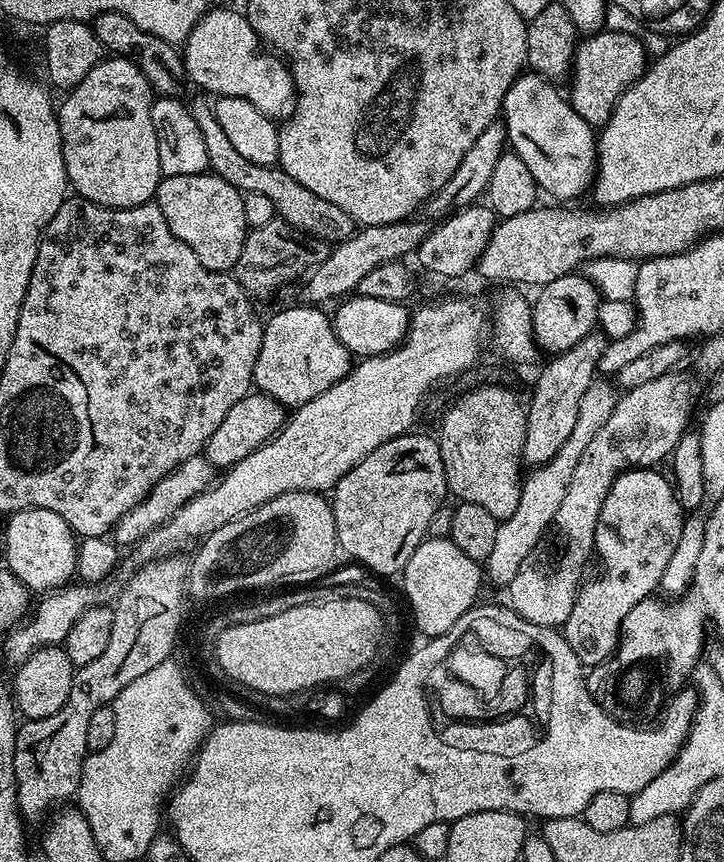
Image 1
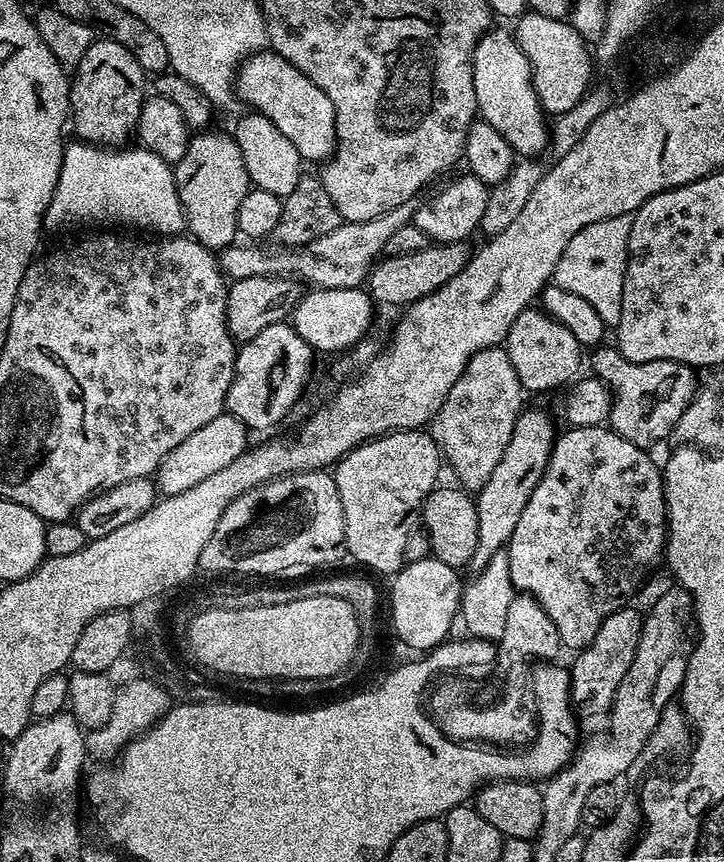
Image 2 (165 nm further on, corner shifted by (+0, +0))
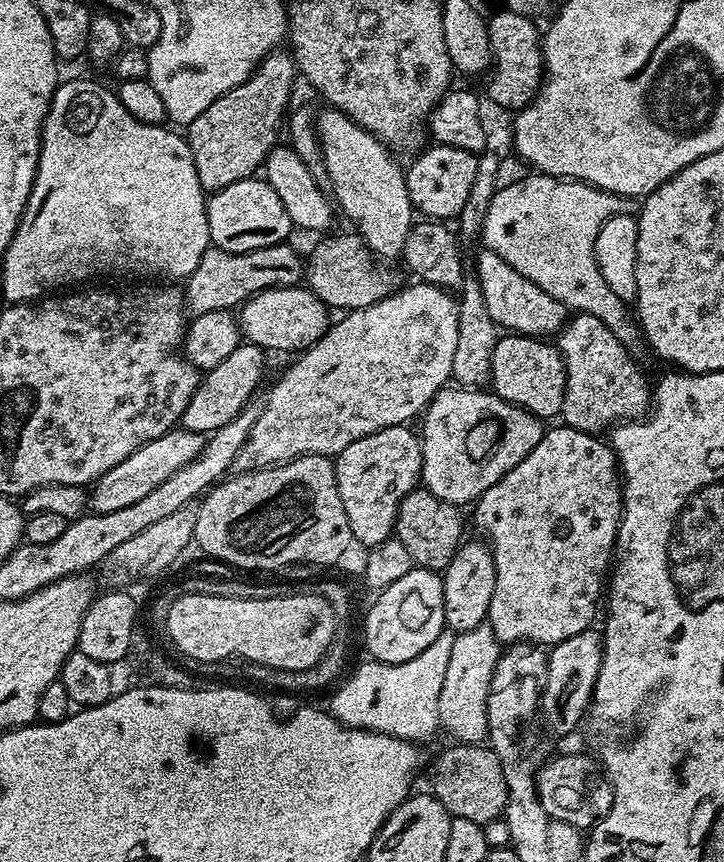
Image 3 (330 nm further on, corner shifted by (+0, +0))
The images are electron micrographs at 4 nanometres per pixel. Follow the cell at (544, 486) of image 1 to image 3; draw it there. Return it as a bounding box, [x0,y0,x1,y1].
[438,622,501,745]

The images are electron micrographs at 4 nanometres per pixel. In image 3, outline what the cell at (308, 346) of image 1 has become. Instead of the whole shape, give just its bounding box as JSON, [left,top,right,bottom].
[182,342,265,434]

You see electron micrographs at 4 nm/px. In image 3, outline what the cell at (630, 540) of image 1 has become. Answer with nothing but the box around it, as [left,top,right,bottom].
[474,426,624,646]

